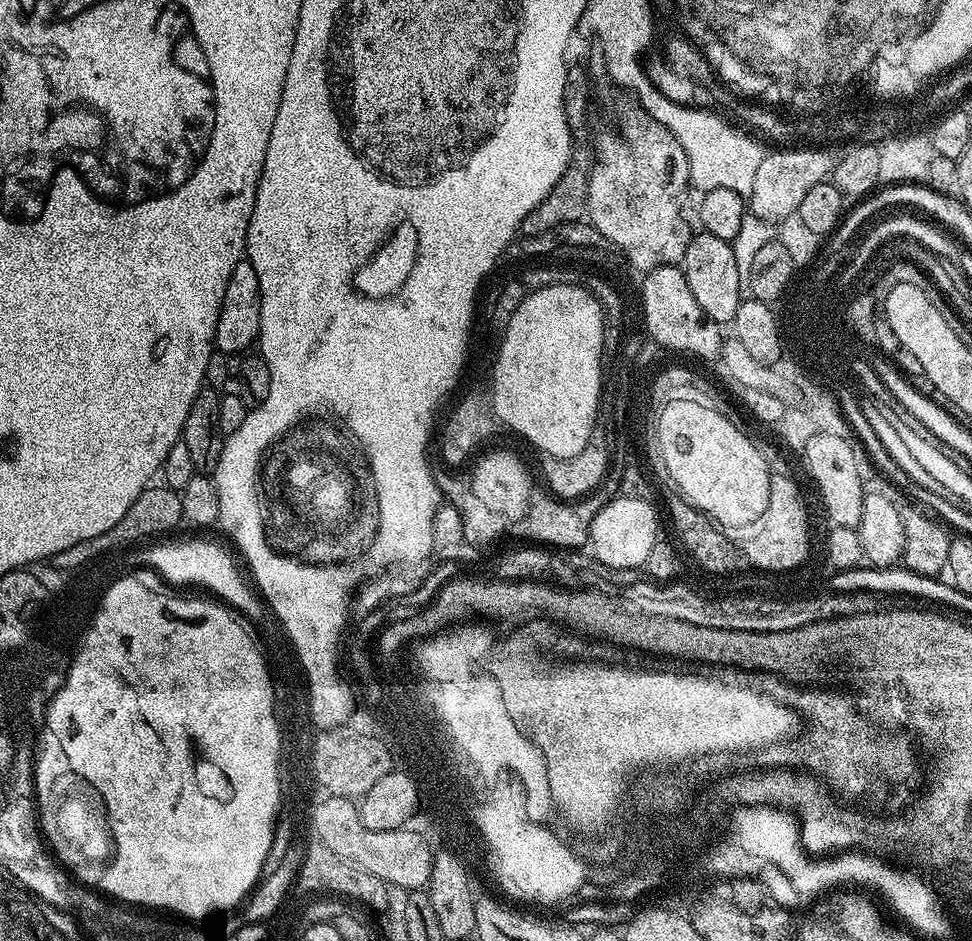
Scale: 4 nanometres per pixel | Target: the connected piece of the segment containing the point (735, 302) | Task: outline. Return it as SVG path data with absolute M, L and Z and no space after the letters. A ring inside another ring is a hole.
M700 230L693 235L692 240L688 243L686 254L682 261L684 277L686 282L690 282L690 290L694 293L694 298L698 298L698 306L711 320L716 321L721 326L731 325L733 318L742 299L742 265L738 259L737 249L732 249L733 245L722 238L714 238L714 234Z

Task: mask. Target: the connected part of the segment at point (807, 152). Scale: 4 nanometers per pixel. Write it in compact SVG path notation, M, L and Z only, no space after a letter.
M792 146L787 150L769 151L758 166L758 174L754 174L754 186L750 197L750 212L760 220L775 220L781 222L798 210L803 192L810 186L829 179L834 163L833 157L828 157L816 146Z

